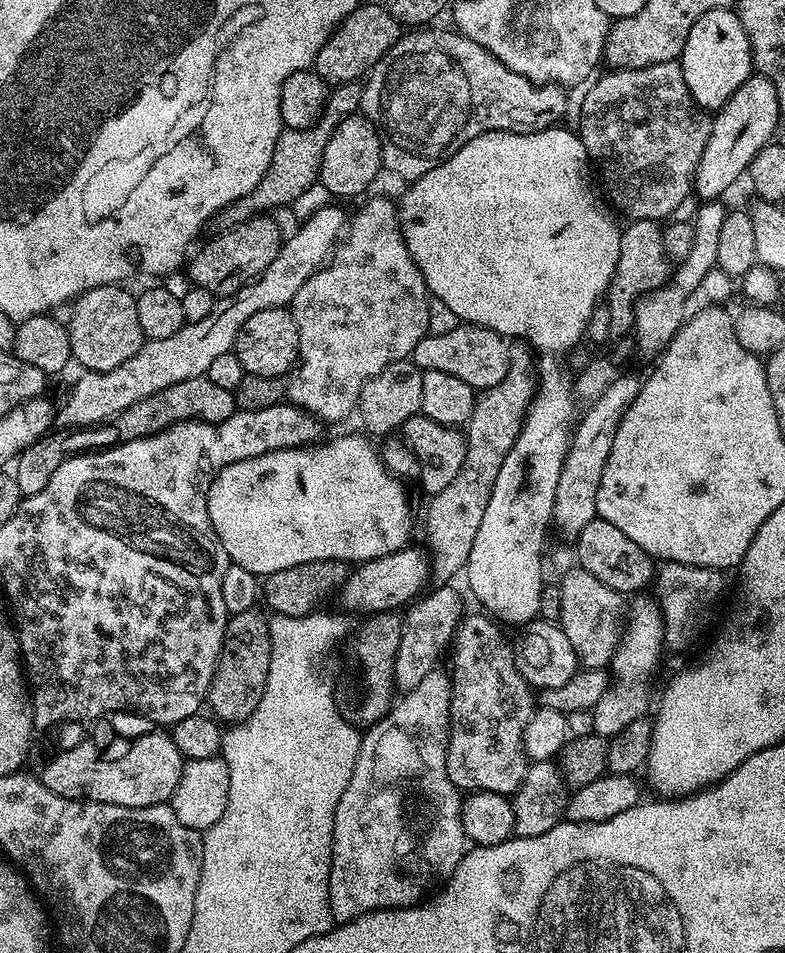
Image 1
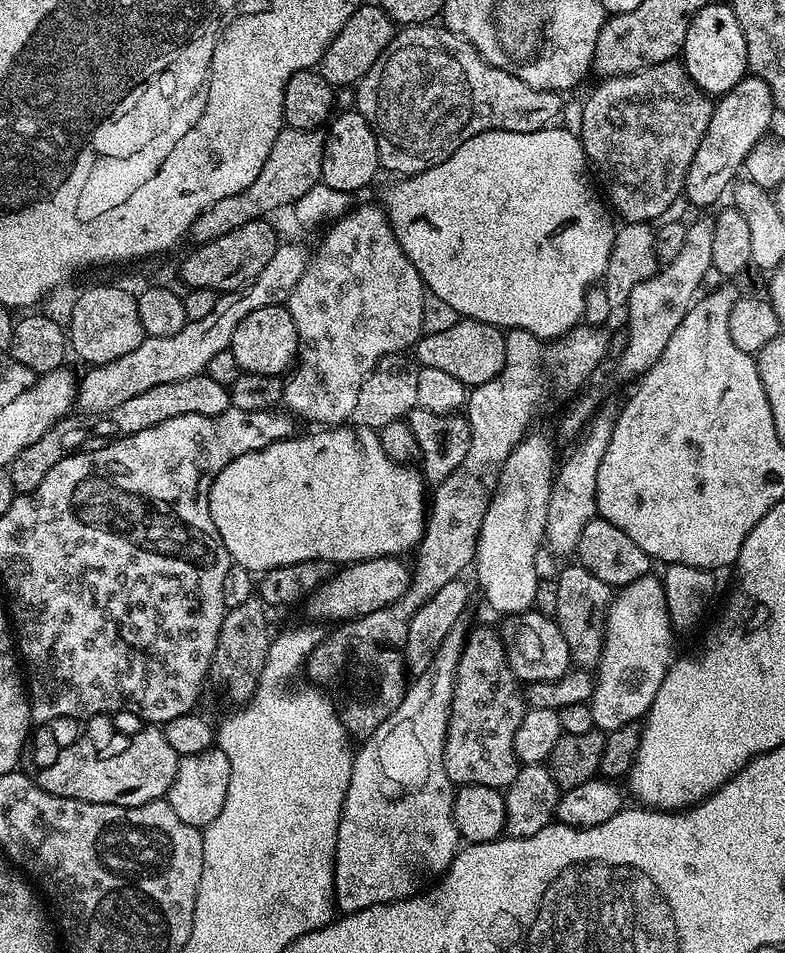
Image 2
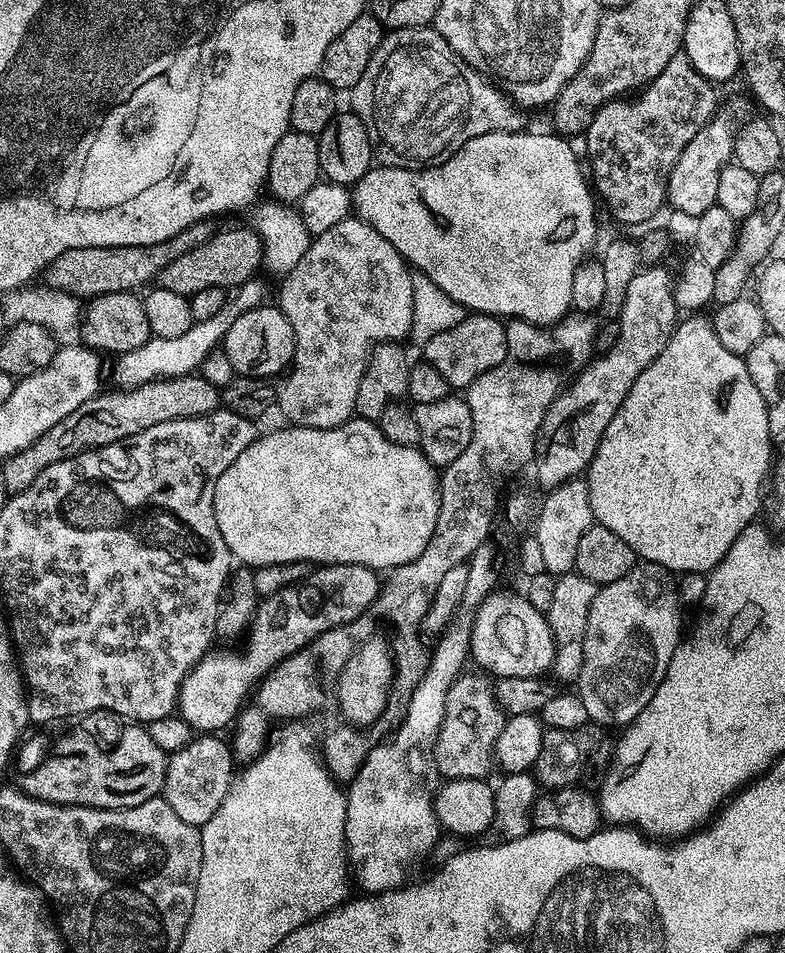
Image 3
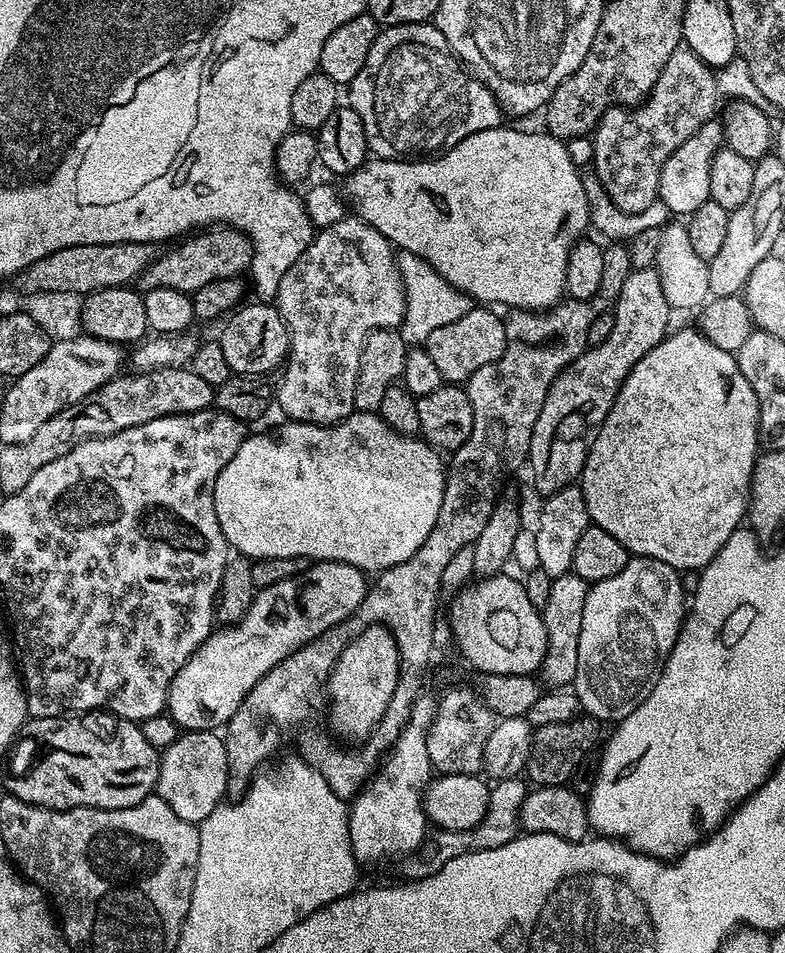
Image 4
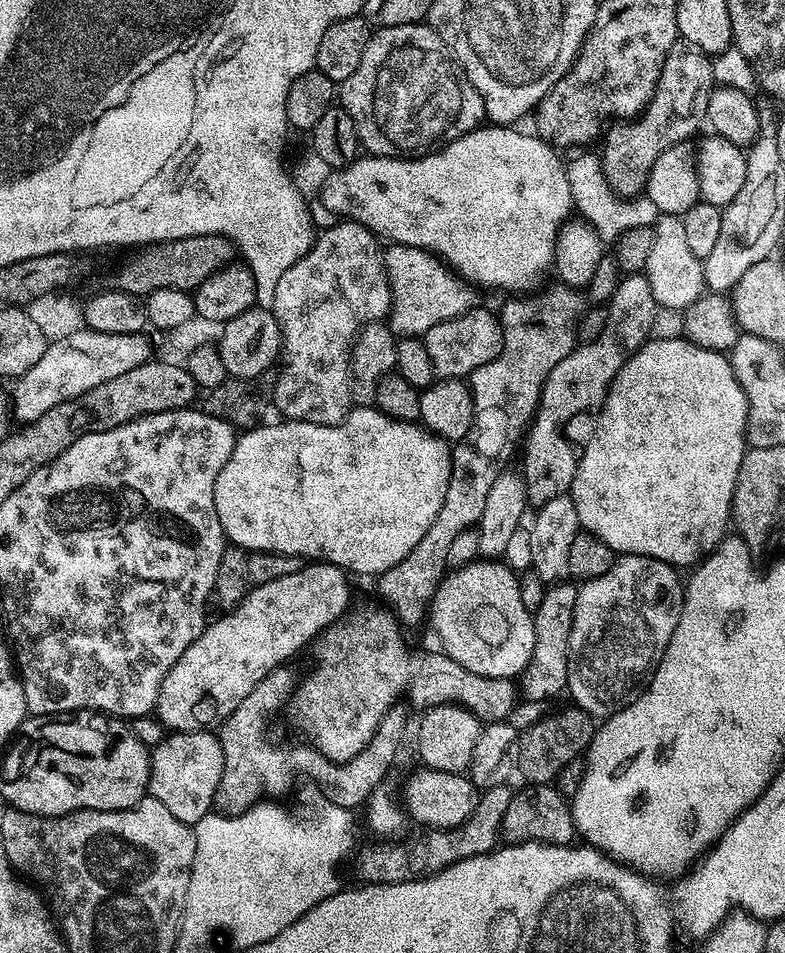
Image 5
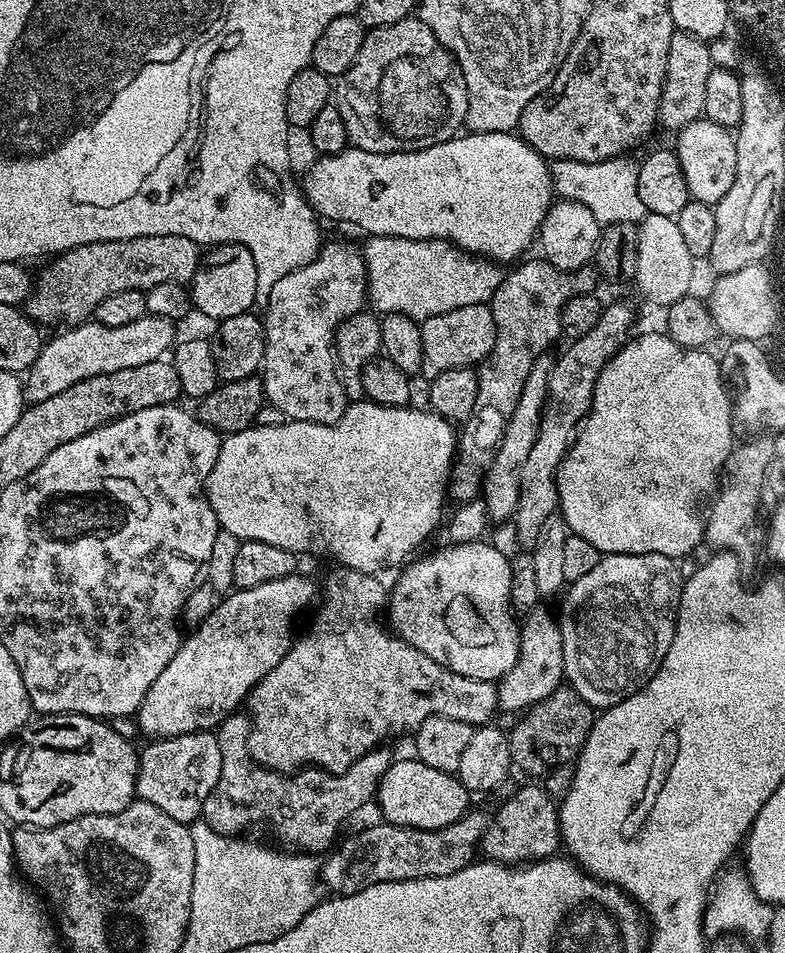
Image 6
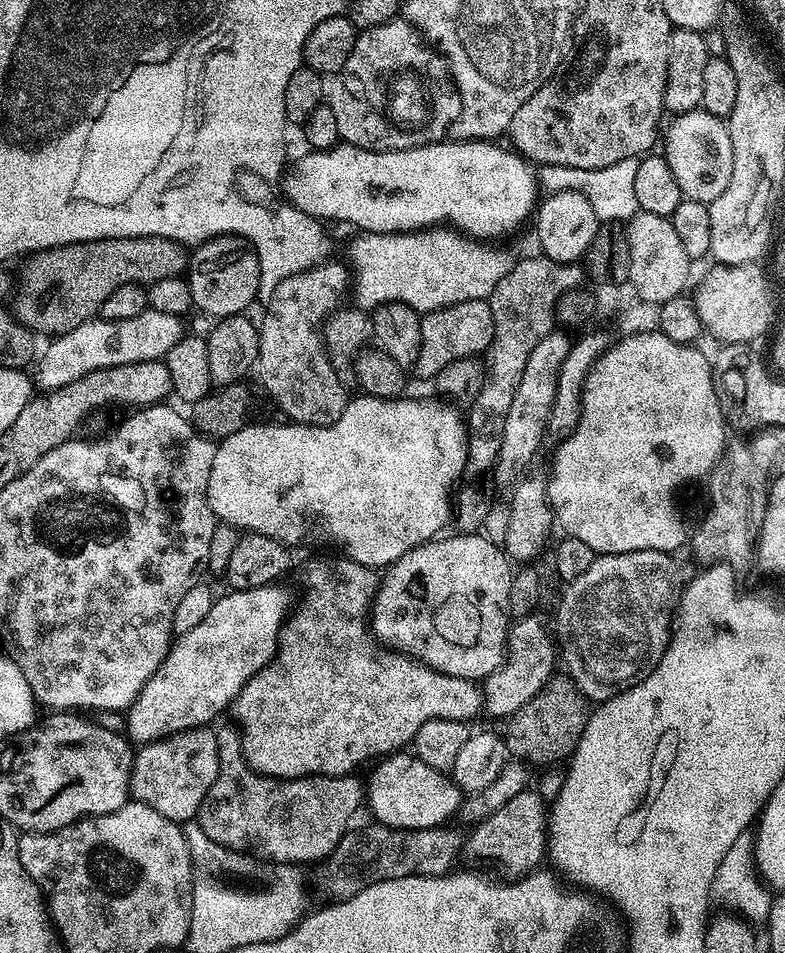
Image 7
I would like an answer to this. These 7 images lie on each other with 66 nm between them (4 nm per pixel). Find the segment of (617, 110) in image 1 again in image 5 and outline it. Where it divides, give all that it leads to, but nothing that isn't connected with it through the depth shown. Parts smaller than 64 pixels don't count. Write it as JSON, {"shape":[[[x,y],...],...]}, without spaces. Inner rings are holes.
{"shape":[[[677,38],[674,46],[670,46],[670,54],[660,71],[656,92],[642,115],[628,123],[613,123],[603,133],[602,145],[604,144],[604,152],[599,153],[599,158],[601,166],[604,167],[604,177],[608,180],[608,185],[615,192],[621,193],[628,198],[641,195],[645,191],[648,182],[650,166],[654,166],[654,162],[658,162],[658,154],[662,154],[662,150],[670,150],[670,146],[675,144],[691,141],[693,139],[691,136],[699,130],[700,123],[701,126],[705,123],[707,102],[710,100],[713,87],[712,60],[709,53],[704,52],[698,46],[694,46],[694,42]]]}

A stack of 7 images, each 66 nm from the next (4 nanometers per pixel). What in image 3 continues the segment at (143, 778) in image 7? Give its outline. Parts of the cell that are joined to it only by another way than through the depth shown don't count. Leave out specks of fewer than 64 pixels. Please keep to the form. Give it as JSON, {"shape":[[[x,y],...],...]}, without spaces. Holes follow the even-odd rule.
{"shape":[[[216,734],[197,735],[191,743],[169,755],[162,798],[170,806],[170,810],[174,810],[178,818],[182,818],[182,822],[197,826],[210,822],[230,790],[234,779],[234,752],[229,741],[227,744],[220,738]]]}

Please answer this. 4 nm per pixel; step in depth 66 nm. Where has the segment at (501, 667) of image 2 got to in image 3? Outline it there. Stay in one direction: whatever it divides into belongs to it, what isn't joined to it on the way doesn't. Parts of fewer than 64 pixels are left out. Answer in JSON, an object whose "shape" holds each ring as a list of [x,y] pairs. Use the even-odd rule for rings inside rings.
{"shape":[[[465,671],[450,686],[446,714],[434,746],[434,762],[441,777],[450,780],[482,780],[491,777],[496,760],[496,743],[502,734],[506,712],[496,698],[493,681],[483,671]]]}

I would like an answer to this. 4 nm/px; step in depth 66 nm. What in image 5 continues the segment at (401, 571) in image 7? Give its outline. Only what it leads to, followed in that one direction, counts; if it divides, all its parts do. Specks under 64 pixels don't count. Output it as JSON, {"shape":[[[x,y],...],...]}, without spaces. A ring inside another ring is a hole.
{"shape":[[[480,558],[449,571],[432,593],[426,620],[432,623],[439,651],[474,674],[516,678],[534,654],[536,622],[533,613],[522,606],[517,573],[492,558]]]}

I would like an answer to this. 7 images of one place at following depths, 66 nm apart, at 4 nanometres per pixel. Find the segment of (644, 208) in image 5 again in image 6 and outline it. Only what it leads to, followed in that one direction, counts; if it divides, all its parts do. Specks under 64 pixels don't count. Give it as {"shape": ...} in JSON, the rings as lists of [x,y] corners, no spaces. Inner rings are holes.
{"shape":[[[629,158],[603,160],[602,163],[574,162],[573,160],[553,160],[550,164],[552,187],[561,197],[574,202],[582,202],[594,214],[601,226],[610,224],[639,225],[646,213],[642,197],[638,194],[638,166]]]}

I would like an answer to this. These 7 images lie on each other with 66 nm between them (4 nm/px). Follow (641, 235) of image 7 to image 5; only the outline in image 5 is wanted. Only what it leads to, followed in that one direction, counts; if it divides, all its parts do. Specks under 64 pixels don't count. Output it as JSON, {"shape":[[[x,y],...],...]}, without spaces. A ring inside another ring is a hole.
{"shape":[[[661,215],[654,227],[650,255],[644,271],[651,293],[659,307],[683,310],[703,293],[706,286],[703,261],[690,251],[680,217]]]}

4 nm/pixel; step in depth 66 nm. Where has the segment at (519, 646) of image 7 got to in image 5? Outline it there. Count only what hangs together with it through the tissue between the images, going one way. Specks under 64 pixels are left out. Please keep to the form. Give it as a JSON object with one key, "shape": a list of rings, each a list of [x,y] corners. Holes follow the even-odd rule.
{"shape":[[[572,582],[551,585],[542,598],[542,606],[538,606],[534,613],[536,622],[534,654],[518,680],[523,699],[525,696],[528,700],[552,700],[568,687],[568,639],[576,590],[577,585]]]}

